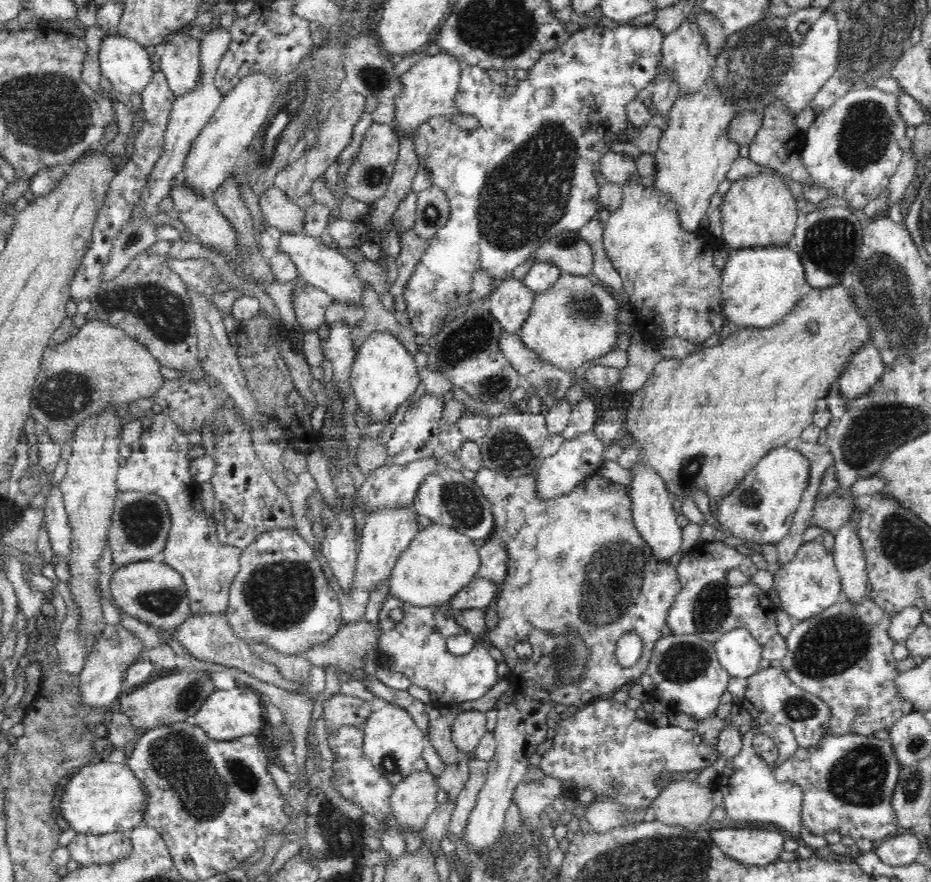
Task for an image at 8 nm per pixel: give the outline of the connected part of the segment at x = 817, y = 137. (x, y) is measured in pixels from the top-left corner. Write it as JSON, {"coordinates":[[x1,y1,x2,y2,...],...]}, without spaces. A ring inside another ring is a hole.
{"coordinates":[[874,86,853,88,846,96,842,96,820,113,809,126,802,159,816,184,828,188,831,201,844,202,850,209,860,213,862,208,878,198,889,186,902,155,911,146,911,140,906,137,907,124,897,107,898,99,899,94,884,92]]}

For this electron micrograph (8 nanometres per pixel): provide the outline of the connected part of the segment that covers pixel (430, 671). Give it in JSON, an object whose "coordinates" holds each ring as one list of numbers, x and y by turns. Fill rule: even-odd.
{"coordinates":[[388,593,382,603,378,623,382,627,376,652,380,666,387,667,392,672,401,672,410,679,411,684,427,689,437,705,453,702,462,704,482,698,500,680,498,662,486,646,476,644,470,654,462,656,454,656,446,648,446,638,462,634,465,630,452,616,446,616,444,609,409,606],[392,608,400,608,404,612,404,618,400,622,390,618]]}

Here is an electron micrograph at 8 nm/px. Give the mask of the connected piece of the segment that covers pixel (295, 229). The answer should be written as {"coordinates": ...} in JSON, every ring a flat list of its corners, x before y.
{"coordinates":[[272,186,264,198,259,199,260,207,266,215,270,226,278,228,283,234,304,232,306,212,300,208,295,199,290,199,286,192]]}

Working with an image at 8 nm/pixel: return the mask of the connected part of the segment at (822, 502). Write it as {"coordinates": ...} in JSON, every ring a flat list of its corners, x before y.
{"coordinates":[[843,495,818,498,810,515,809,526,837,532,846,524,852,511,851,502]]}

